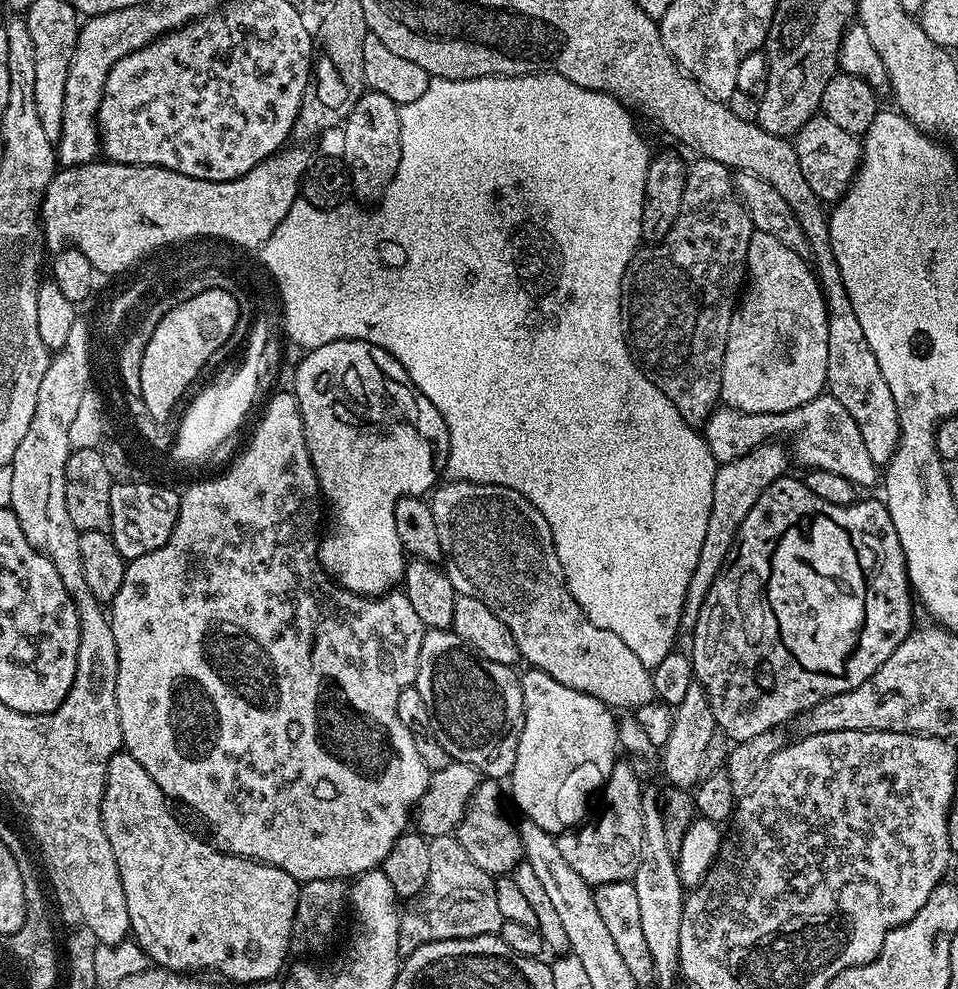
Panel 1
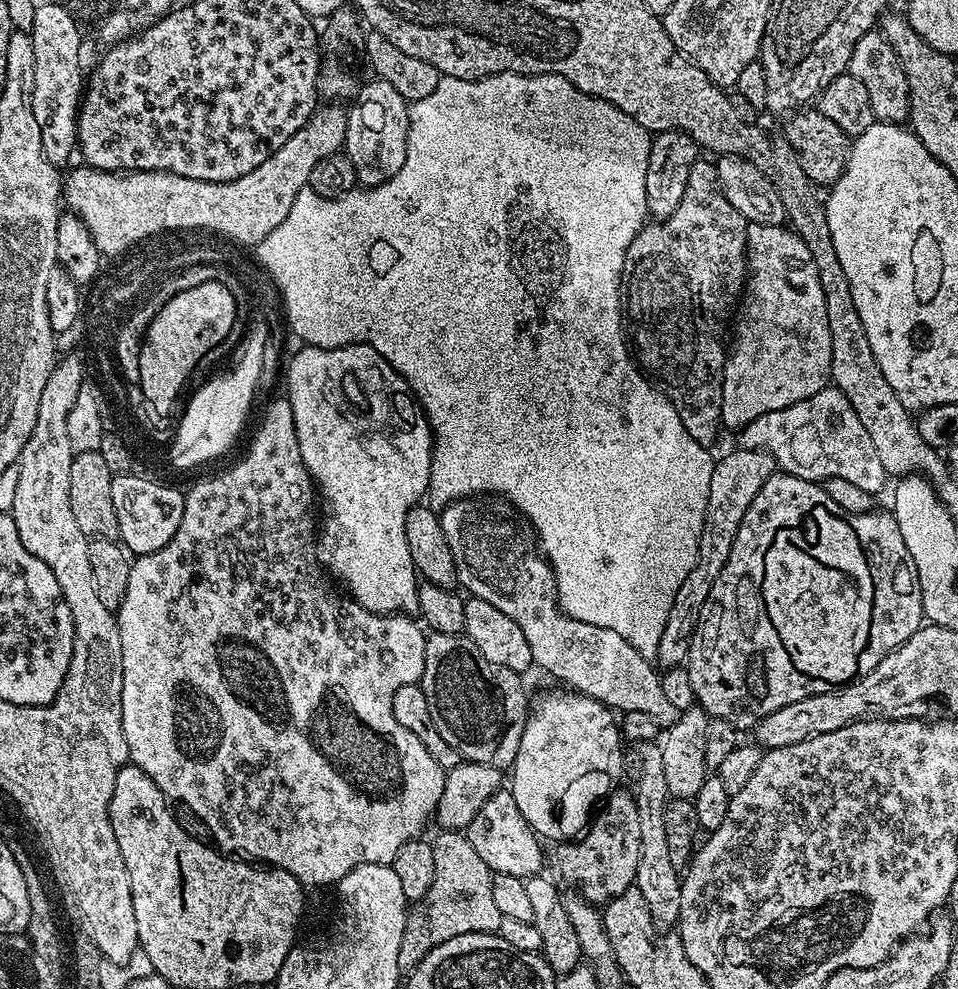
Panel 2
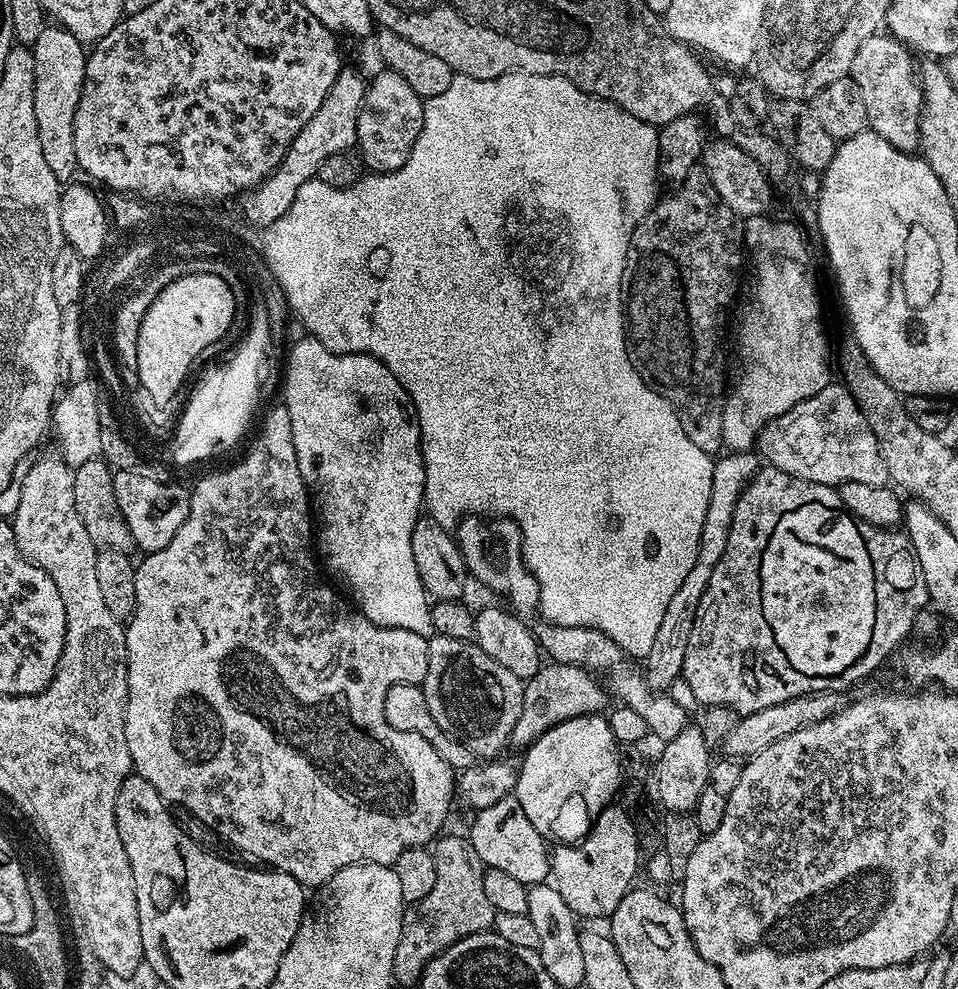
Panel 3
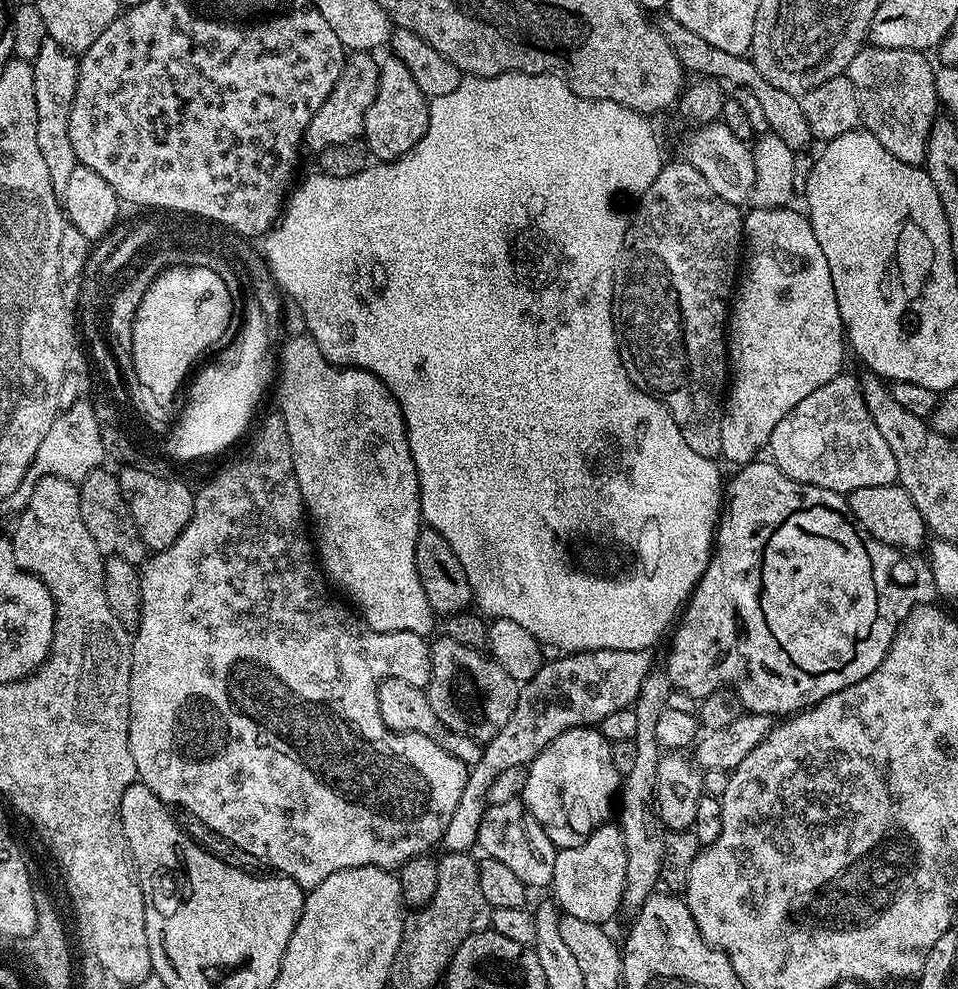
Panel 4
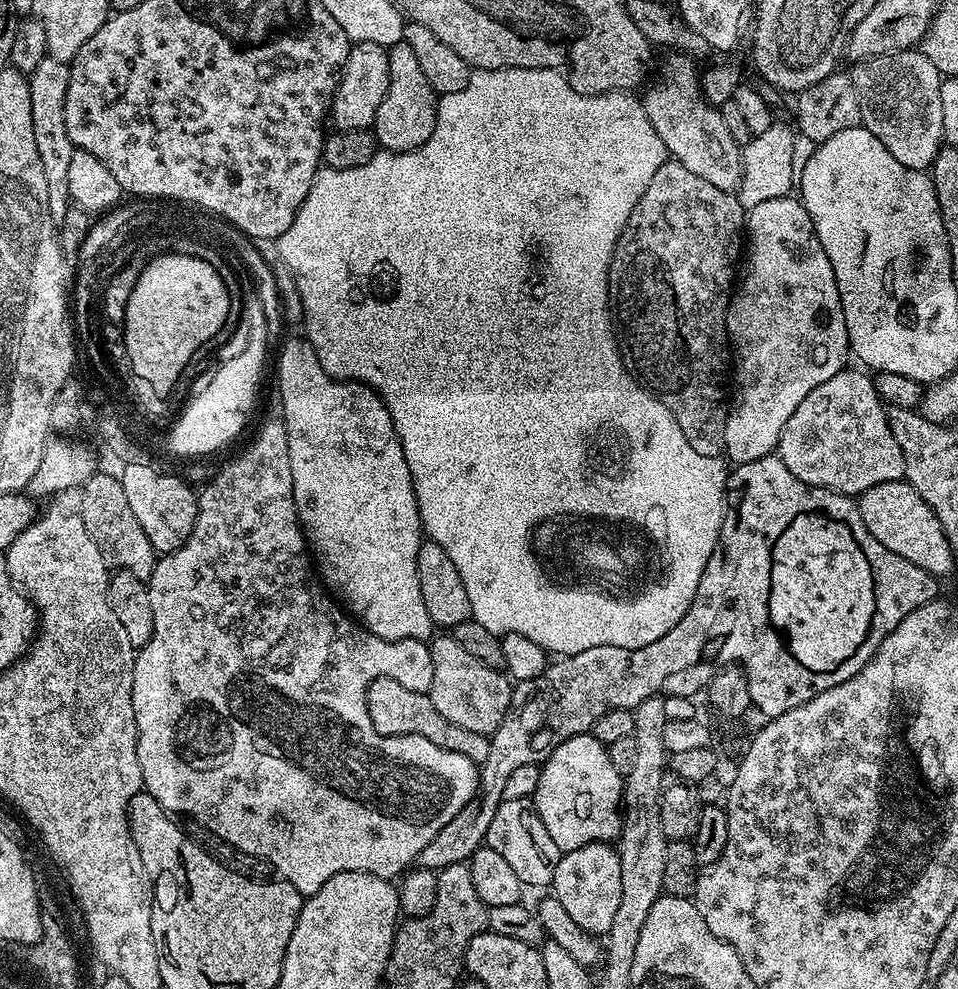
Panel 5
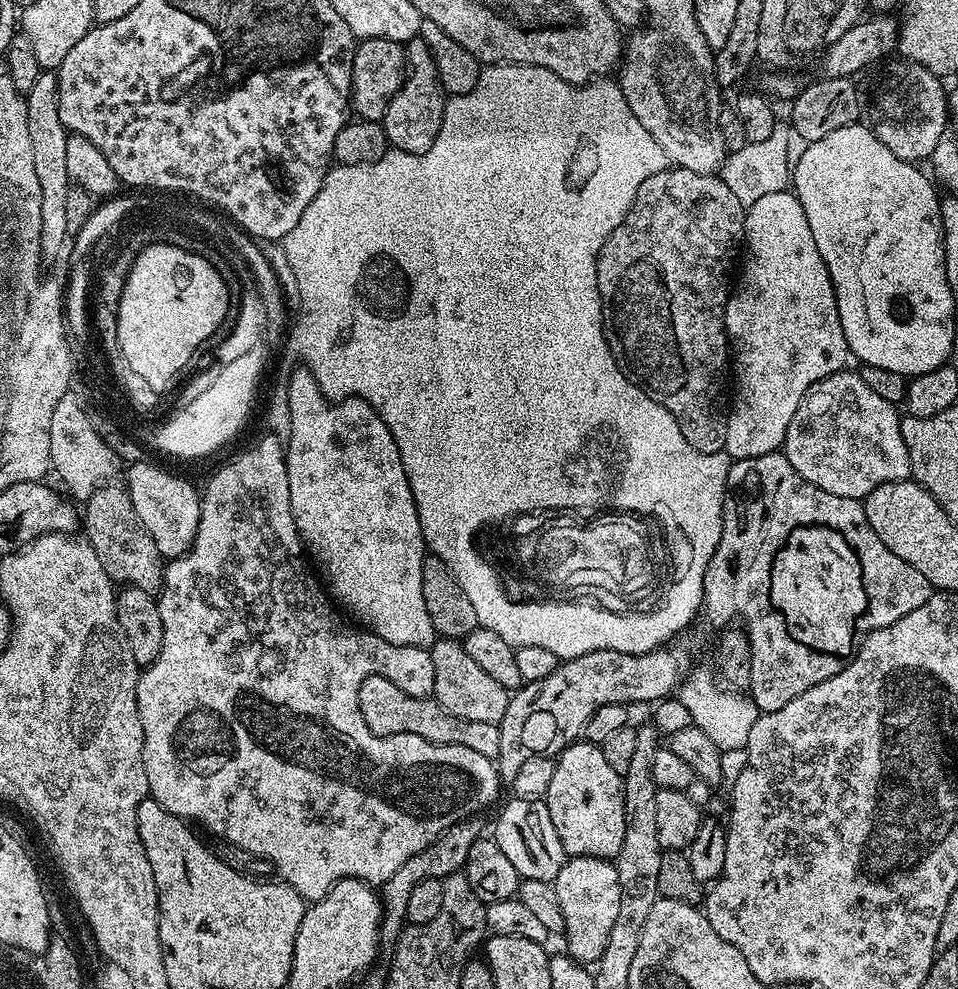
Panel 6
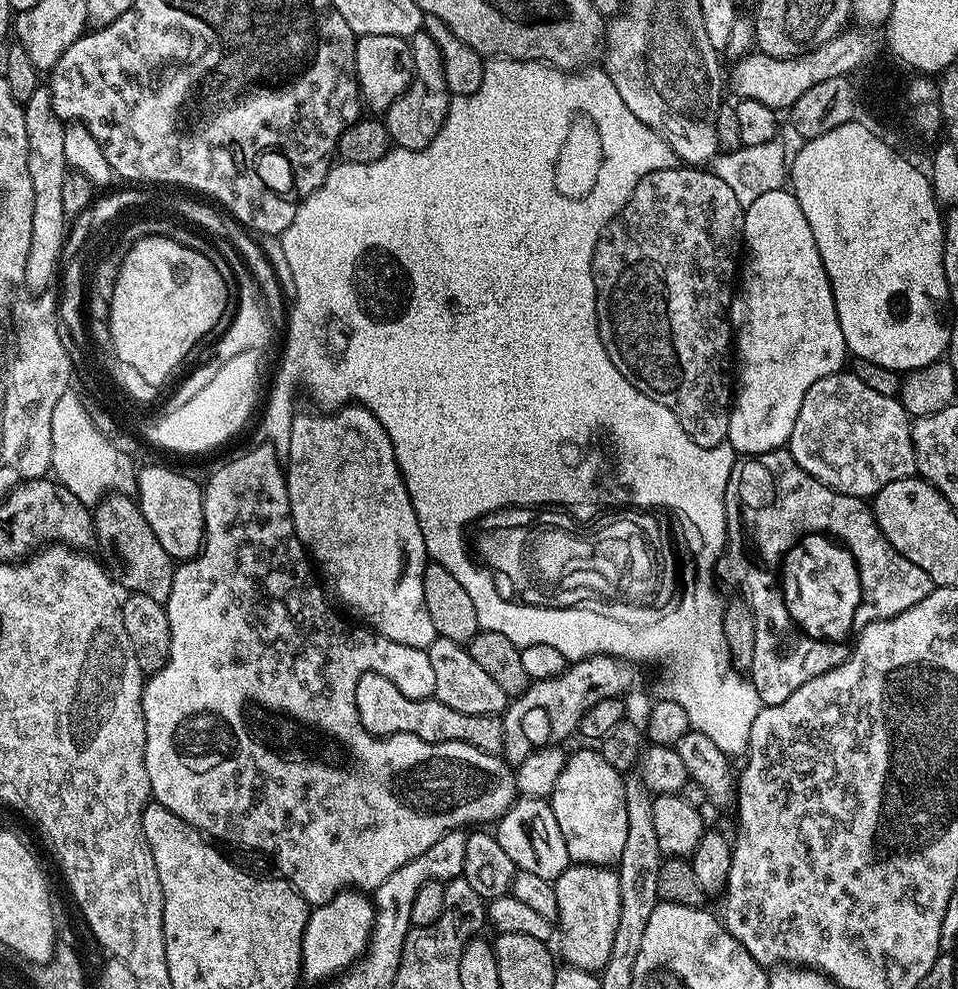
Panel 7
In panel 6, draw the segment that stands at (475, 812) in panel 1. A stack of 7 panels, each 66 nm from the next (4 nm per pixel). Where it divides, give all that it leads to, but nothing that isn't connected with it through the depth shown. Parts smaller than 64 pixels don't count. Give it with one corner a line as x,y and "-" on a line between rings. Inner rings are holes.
512,798
509,801
496,820
494,839
498,850
506,854
514,870
518,870
518,874
523,879
555,881
566,857
562,838
558,838
558,830
554,830
554,822
550,822
550,810
547,803
540,798
535,800

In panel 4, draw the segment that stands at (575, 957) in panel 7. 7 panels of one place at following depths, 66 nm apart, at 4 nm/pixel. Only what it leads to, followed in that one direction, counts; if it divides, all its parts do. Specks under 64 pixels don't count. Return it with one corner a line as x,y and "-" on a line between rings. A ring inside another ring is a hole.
605,822
599,828
595,828
578,846
561,848
554,858
554,878
550,885
550,892
553,892
555,903
561,913
565,916
582,918
582,922
594,922
601,926
607,925
607,920
616,916
616,911
621,911
622,894
626,886
626,846
624,835
620,833
619,823

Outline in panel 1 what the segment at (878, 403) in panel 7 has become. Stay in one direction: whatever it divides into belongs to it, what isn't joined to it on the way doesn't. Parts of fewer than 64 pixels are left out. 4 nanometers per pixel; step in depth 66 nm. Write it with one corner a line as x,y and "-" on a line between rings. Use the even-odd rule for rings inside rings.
827,394
815,396
813,400
794,410
786,410
778,414
750,414
749,412
739,412
737,408
717,407
716,411
708,417
707,424
703,425
702,436
706,441
706,447
712,452
712,457
720,464
737,460
738,457
754,450
759,444
767,444
777,438
784,438
780,436
789,436
792,439
791,455
794,457
795,463
797,460
798,463
805,464
805,469
817,468
818,470
830,470
830,474
842,474
842,478
846,478
860,490
872,488
875,484
877,487
878,484
878,466
870,458
870,453
866,451
866,442
862,442
862,433
858,431
858,422
854,422
854,418
850,418
850,410
846,410
846,406
842,406
842,402
838,402
838,398

